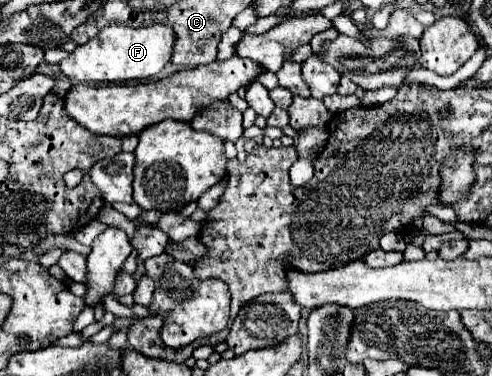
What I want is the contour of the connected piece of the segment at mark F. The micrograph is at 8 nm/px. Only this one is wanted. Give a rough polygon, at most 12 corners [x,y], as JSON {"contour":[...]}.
{"contour":[[165,24],[105,26],[59,70],[75,82],[153,78],[169,62]]}

